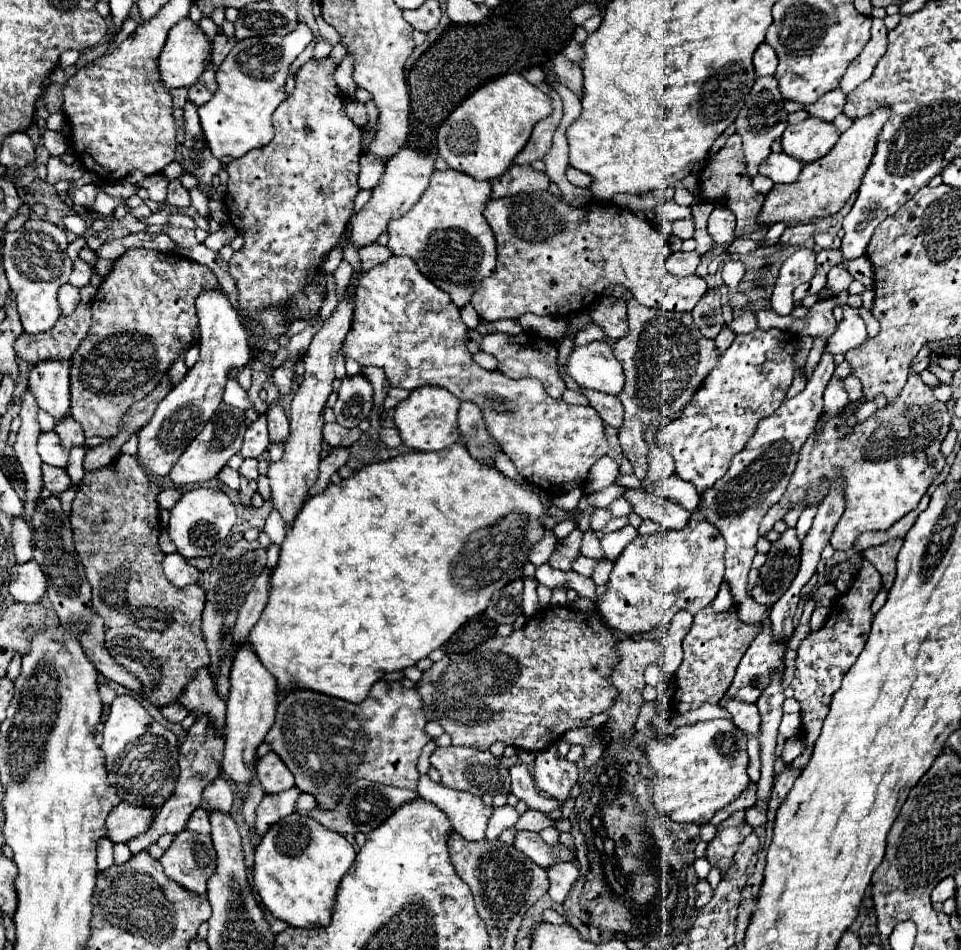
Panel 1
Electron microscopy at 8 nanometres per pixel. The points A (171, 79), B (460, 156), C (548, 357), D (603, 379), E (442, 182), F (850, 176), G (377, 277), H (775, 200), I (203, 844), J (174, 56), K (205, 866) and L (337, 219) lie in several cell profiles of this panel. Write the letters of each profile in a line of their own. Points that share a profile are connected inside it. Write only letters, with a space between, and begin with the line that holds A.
A J
B
C
D
E
F H
G
I K
L

